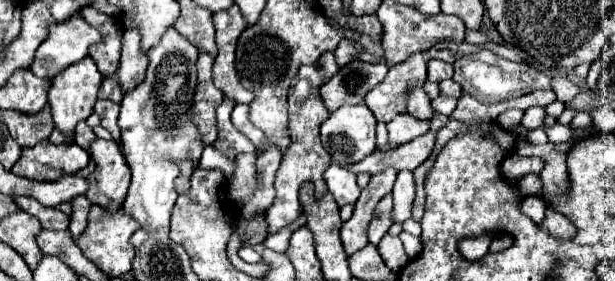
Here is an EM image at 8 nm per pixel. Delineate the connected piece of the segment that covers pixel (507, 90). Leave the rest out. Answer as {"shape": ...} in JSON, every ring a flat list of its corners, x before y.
{"shape":[[479,50,475,54,467,54,459,58,453,66,453,80,461,84,465,94,471,94,481,102,501,102,509,98,519,98,535,90,551,90,551,76,539,72,529,64,513,64,491,50]]}

